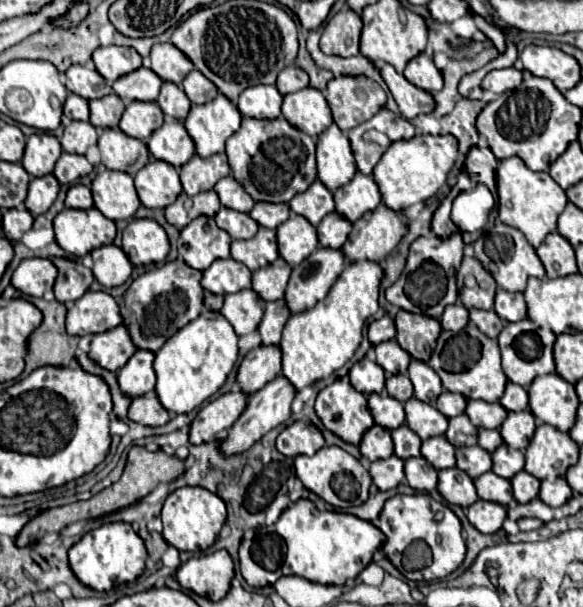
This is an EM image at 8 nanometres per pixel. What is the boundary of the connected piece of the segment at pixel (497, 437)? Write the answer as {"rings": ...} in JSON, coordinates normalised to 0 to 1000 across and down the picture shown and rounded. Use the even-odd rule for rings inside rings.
{"rings":[[[822,708],[822,735],[832,738],[835,745],[846,745],[863,731],[856,708]]]}

